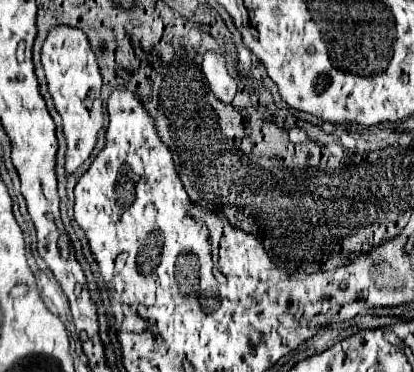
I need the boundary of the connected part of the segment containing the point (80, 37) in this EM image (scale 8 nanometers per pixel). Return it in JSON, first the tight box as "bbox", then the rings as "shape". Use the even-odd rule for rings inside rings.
{"bbox":[41,25,105,173],"shape":[[[57,25],[49,31],[41,61],[45,69],[45,77],[49,83],[49,93],[57,105],[57,111],[63,117],[63,131],[67,137],[67,173],[75,173],[79,165],[83,165],[95,149],[97,137],[105,123],[105,111],[101,103],[103,79],[99,73],[99,65],[95,61],[95,53],[89,47],[87,35],[81,29]]]}

